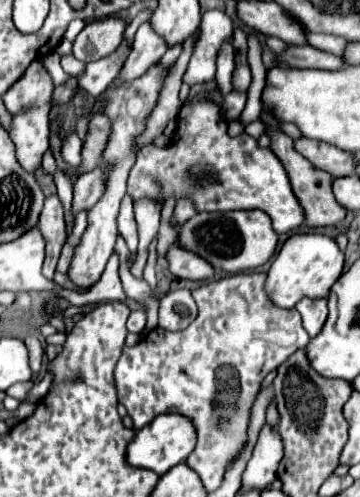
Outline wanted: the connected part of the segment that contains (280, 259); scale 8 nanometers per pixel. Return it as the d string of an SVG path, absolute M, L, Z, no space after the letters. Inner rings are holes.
M296 233L282 245L278 255L274 257L268 271L266 291L270 293L270 299L280 307L294 307L304 297L326 299L332 285L342 275L342 269L344 253L338 249L334 239L318 233Z

